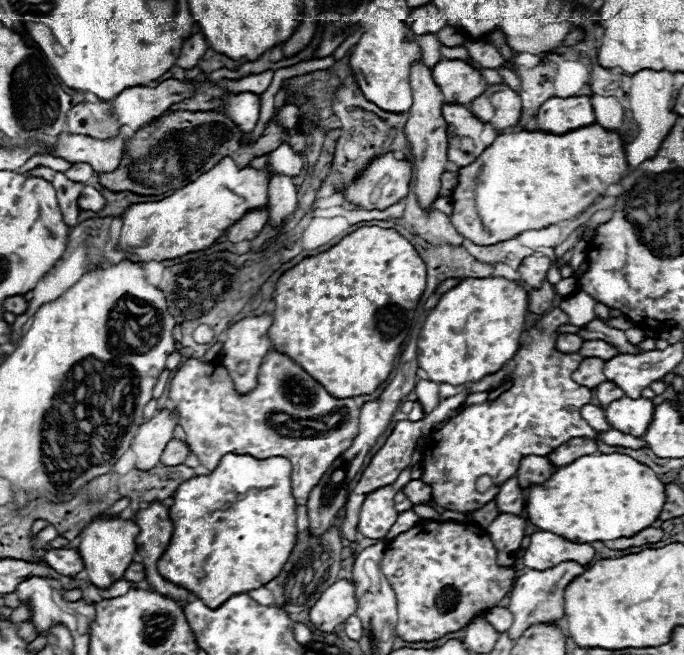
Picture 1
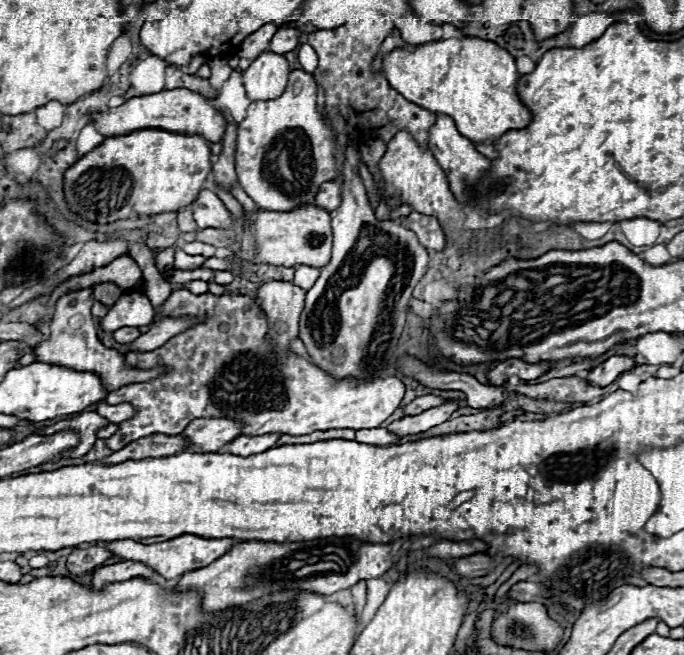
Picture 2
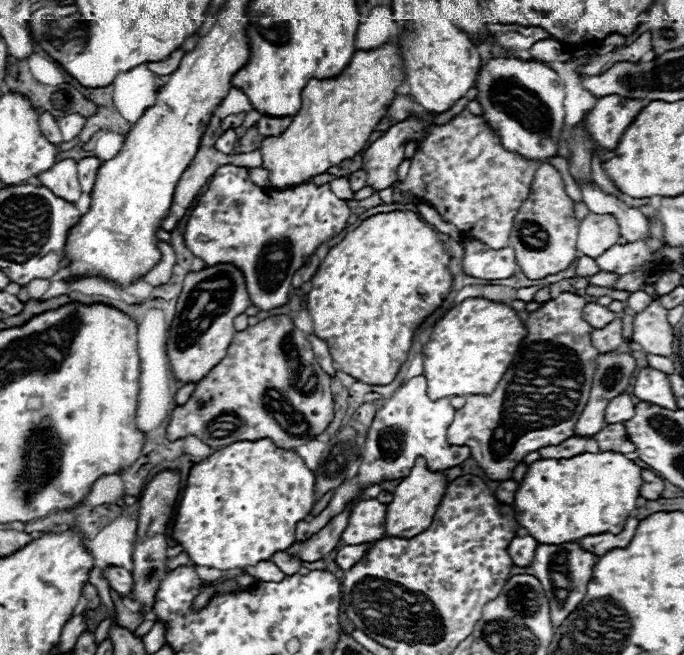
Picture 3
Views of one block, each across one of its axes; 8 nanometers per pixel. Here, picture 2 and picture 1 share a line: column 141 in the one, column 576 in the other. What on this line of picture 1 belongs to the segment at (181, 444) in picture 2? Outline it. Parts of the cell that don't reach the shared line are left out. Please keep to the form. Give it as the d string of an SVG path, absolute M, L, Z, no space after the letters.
M574 438L564 442L562 446L558 446L556 450L552 450L548 454L550 462L558 468L558 466L566 466L566 462L574 462L574 458L580 458L582 454L594 454L596 448L596 440L584 440L584 438Z

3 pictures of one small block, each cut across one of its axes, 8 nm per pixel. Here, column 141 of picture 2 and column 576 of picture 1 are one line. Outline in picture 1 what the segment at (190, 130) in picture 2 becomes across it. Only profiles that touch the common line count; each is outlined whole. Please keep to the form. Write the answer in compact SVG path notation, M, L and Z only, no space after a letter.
M588 96L550 98L536 114L538 130L548 134L566 134L594 124L594 110Z

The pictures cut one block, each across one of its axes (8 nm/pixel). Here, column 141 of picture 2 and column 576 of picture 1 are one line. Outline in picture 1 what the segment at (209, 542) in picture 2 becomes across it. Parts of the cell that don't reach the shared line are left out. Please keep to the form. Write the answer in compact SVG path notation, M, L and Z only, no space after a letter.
M534 532L530 536L530 546L526 548L522 562L526 568L546 570L566 560L574 560L586 566L588 562L592 562L592 558L594 558L594 548L590 544L570 542L554 532Z

